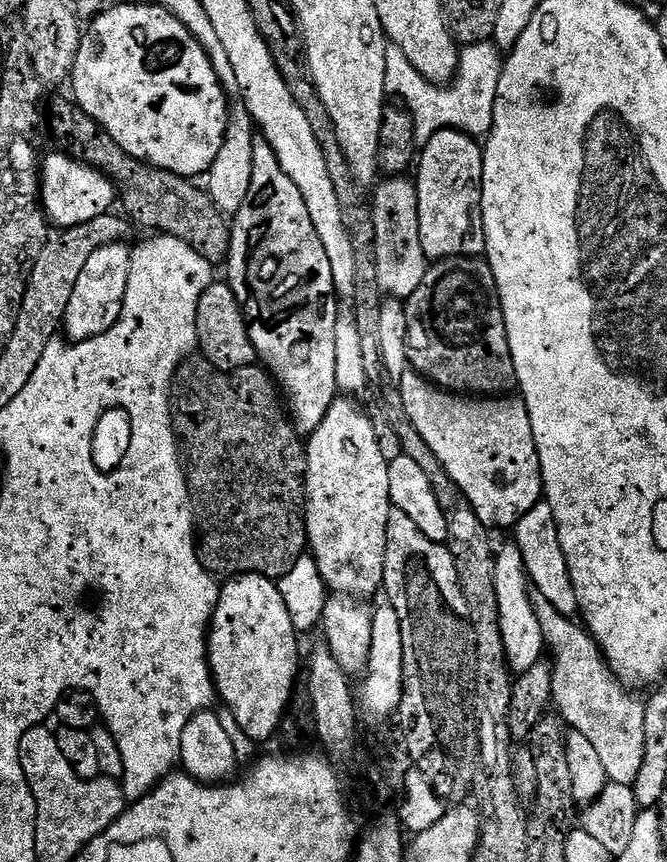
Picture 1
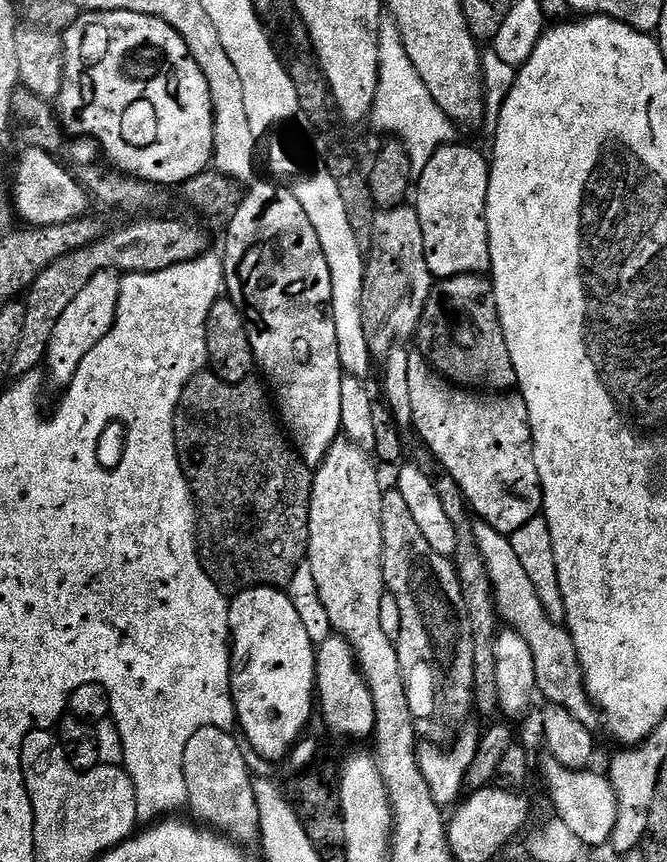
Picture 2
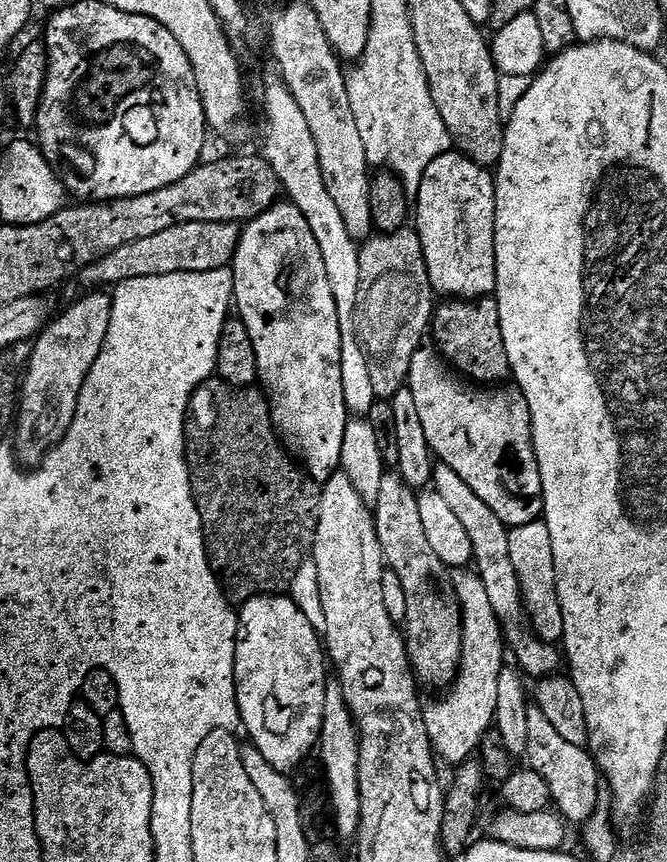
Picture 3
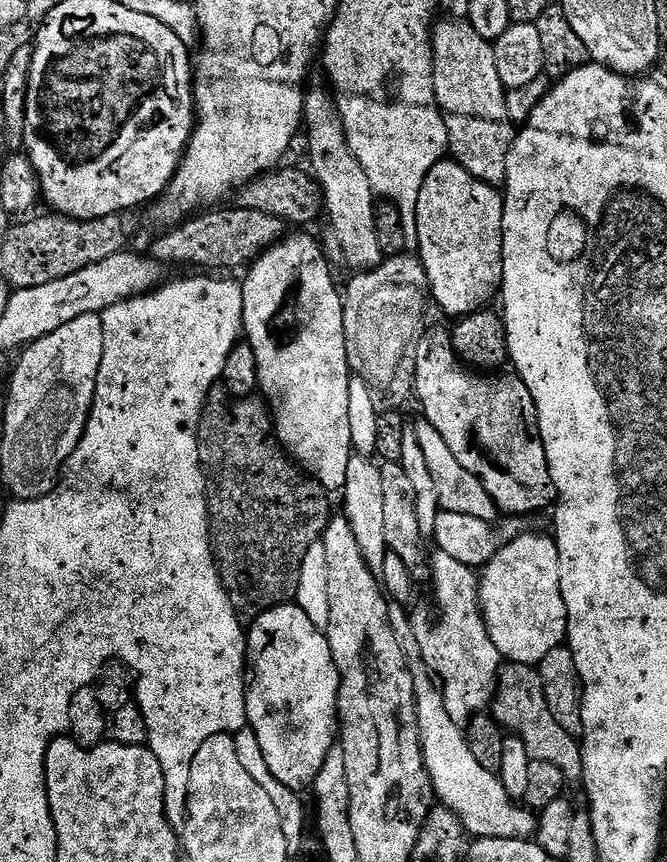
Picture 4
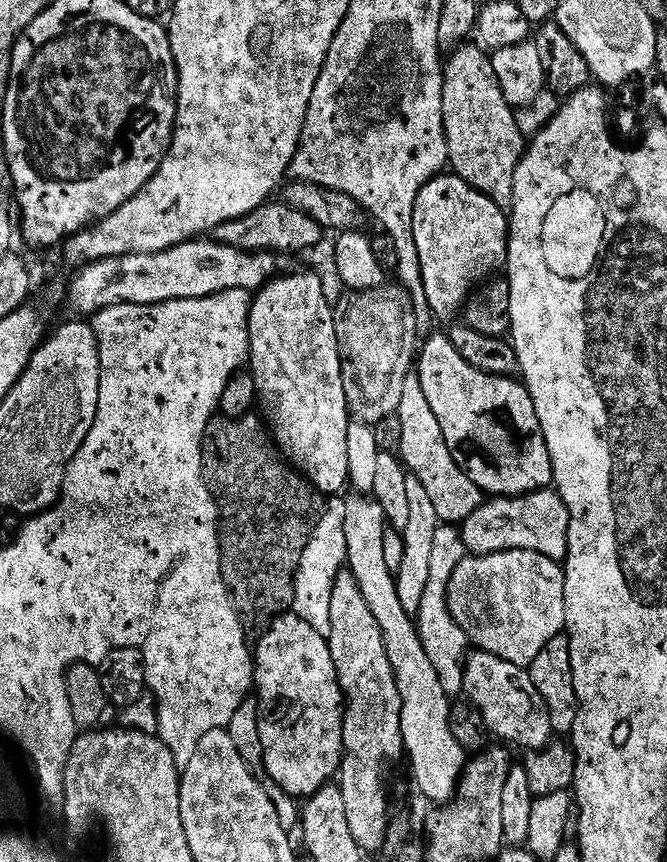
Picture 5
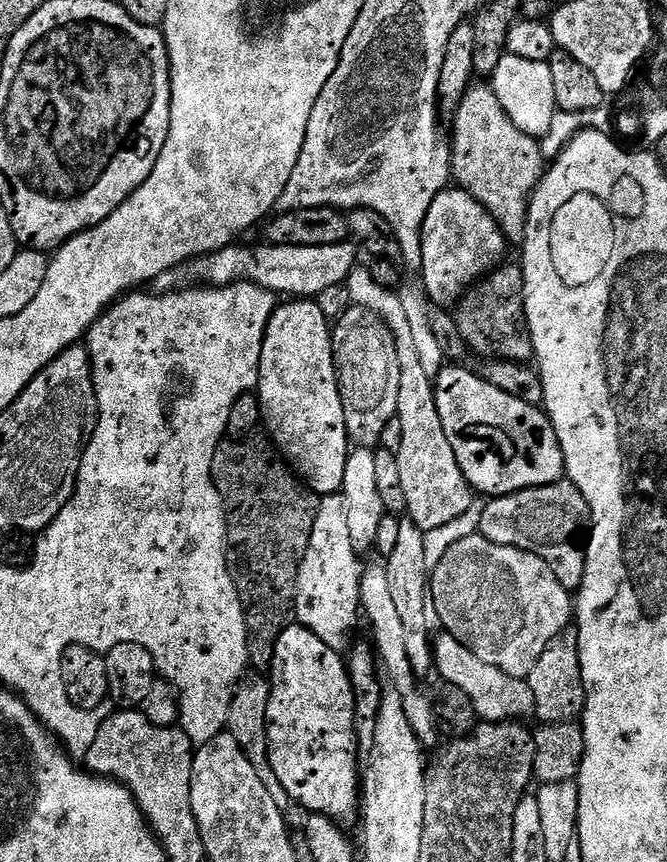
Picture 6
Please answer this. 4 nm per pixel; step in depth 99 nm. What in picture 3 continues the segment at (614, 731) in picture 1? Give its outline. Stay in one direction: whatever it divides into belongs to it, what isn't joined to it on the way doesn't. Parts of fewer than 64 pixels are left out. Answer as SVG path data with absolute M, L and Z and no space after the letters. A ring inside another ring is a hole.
M437 463L432 474L432 484L434 491L442 494L446 506L450 506L450 510L458 517L458 522L462 522L470 537L474 572L486 586L487 597L490 598L494 614L500 620L507 647L516 651L515 663L519 671L525 677L533 676L533 681L536 682L546 676L557 675L562 668L562 652L555 643L541 640L532 631L520 593L518 576L514 574L514 566L510 562L509 528L504 525L502 518L498 518L498 514L494 514L494 510L490 510L490 506L486 506L486 502L482 502L482 498L478 498L478 494L474 494L474 490L470 490L470 486L466 486L466 482L462 482L462 478L458 478L458 474L454 474L454 470L450 470L450 466Z

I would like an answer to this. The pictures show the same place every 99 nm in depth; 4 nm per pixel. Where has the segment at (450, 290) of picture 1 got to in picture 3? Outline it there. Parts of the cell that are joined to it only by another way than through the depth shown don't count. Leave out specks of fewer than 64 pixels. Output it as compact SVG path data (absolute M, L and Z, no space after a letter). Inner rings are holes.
M449 299L441 308L439 305L435 309L430 336L445 361L469 381L480 386L496 386L509 379L512 367L506 354L506 342L502 338L502 326L495 299Z

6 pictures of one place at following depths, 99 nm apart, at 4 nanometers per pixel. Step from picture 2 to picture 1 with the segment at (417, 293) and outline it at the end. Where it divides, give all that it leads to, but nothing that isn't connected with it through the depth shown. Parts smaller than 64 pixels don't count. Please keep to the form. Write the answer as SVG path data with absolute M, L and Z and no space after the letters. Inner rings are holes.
M389 176L381 179L374 191L370 203L378 246L378 286L385 297L407 298L422 286L422 278L426 278L430 267L428 255L422 250L418 226L418 190L411 179Z

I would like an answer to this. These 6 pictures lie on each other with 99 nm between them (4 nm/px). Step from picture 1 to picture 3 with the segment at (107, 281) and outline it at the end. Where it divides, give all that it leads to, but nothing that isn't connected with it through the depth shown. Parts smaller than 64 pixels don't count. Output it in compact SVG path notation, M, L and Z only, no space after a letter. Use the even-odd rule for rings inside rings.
M92 290L84 295L88 296L70 305L35 337L28 369L22 372L18 407L14 413L14 451L17 461L28 470L41 464L46 453L62 442L70 430L78 408L78 394L82 394L82 382L86 374L90 374L90 366L94 366L98 354L102 354L106 330L110 330L111 295L104 290Z

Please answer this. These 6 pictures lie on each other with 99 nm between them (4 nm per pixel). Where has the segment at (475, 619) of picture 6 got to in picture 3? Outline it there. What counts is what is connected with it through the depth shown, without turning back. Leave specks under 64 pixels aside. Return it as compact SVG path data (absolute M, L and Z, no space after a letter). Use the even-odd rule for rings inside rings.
M543 519L530 522L526 526L518 526L509 531L510 562L514 566L514 574L518 576L520 593L528 613L532 631L541 640L560 642L564 638L562 622L562 606L558 602L558 586L554 570L554 546L550 546L550 530Z

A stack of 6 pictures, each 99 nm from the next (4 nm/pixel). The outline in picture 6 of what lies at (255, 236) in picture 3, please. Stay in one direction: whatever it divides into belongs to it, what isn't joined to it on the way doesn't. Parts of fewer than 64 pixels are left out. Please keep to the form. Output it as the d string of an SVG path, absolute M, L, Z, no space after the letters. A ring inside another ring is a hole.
M296 298L277 307L266 326L260 359L258 399L263 425L272 443L290 465L293 472L321 498L337 495L346 478L346 462L350 441L346 430L346 414L342 410L340 387L336 381L336 363L332 357L332 328L317 301Z

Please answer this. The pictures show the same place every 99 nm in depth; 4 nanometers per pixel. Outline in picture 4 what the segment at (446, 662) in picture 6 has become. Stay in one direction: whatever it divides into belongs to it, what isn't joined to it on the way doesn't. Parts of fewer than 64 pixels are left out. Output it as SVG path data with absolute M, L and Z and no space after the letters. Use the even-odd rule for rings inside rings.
M505 663L499 671L490 712L500 723L501 728L513 736L522 738L529 758L558 766L565 781L583 781L581 741L577 737L571 736L566 730L562 730L562 726L558 726L558 722L554 722L554 714L550 714L546 694L542 690L540 674L535 667L526 664Z

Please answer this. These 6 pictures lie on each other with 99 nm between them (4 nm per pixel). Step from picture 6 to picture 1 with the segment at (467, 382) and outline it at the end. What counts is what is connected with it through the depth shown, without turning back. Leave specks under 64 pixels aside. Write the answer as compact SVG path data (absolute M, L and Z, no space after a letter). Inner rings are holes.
M407 370L398 381L398 391L410 422L418 426L418 434L426 438L426 446L434 450L438 462L458 482L462 494L473 504L474 512L489 530L495 528L515 529L519 520L529 510L541 503L544 483L540 473L540 459L534 442L534 430L530 426L530 414L523 399L512 398L473 398L468 394L453 394L436 387L432 381L415 370Z

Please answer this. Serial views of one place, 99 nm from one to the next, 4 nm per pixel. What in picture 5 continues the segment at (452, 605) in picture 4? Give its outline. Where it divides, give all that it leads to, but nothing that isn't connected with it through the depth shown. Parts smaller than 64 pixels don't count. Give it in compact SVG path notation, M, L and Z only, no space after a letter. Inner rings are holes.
M441 525L435 530L433 552L430 561L430 577L426 582L425 597L422 598L422 605L419 606L419 614L416 617L419 637L422 638L422 646L425 647L426 655L433 663L434 670L441 680L442 690L448 697L456 698L463 693L464 671L469 642L465 638L465 632L453 622L452 615L448 608L448 586L454 570L458 568L468 551L460 536L460 531L453 525Z

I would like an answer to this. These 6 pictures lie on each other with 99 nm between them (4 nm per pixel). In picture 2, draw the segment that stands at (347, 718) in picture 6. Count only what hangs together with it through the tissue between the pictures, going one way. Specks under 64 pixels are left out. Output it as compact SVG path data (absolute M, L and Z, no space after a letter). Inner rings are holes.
M248 588L244 592L235 593L231 597L228 606L228 618L230 620L230 630L232 631L232 701L236 707L236 719L239 731L244 731L243 739L248 739L247 747L257 752L264 760L280 760L291 753L298 741L305 735L304 727L308 724L312 712L314 716L314 701L317 699L316 691L316 649L317 645L312 643L310 634L306 634L306 626L302 626L302 618L298 618L298 610L294 610L294 602L289 598L287 591L279 588Z

